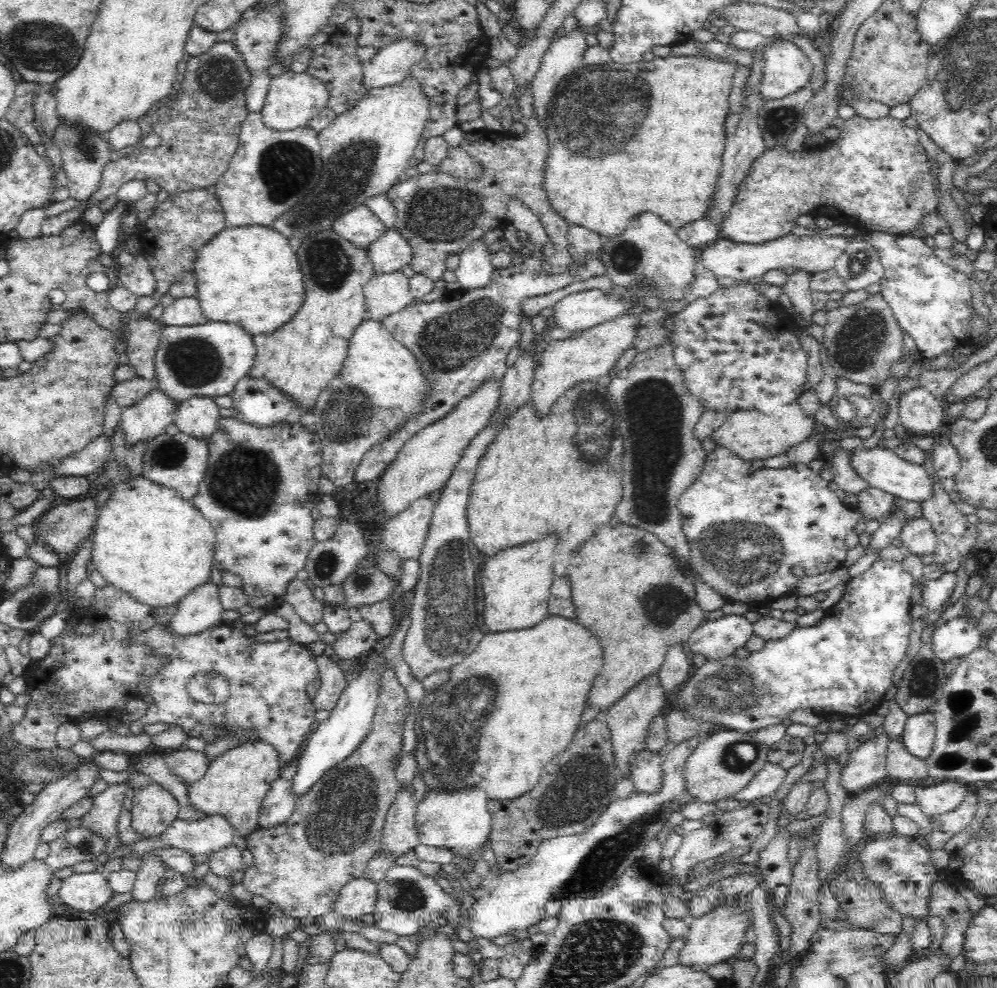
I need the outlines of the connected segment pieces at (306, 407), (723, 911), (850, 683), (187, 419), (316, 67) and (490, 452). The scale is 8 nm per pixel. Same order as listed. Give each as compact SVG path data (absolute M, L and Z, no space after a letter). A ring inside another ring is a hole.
M332 227L320 230L318 234L312 234L310 244L306 242L297 257L303 272L303 281L306 286L302 306L298 308L296 316L288 320L288 324L274 330L272 334L258 334L253 336L255 344L255 361L248 373L251 378L267 380L278 391L295 401L298 408L304 413L315 409L320 393L328 386L328 383L338 377L338 372L346 358L348 342L352 332L360 322L367 317L364 286L375 272L367 254L367 247L360 248L348 240L335 234Z
M738 894L734 901L722 897L718 906L698 919L689 920L689 936L680 952L679 965L703 968L738 957L741 946L746 942L747 929L753 926L754 911L750 905L750 896Z
M897 507L886 516L880 520L878 529L871 535L872 539L868 545L868 566L858 573L858 576L854 576L848 580L846 588L844 589L843 595L838 600L838 602L830 607L824 618L811 627L796 627L790 630L790 632L784 636L784 638L776 638L776 640L766 640L764 648L758 650L758 652L750 652L746 650L745 646L740 646L736 648L735 654L730 654L730 656L724 656L724 658L712 658L712 660L706 660L704 663L697 667L693 667L690 672L689 678L680 686L676 692L672 692L670 695L672 710L682 711L684 715L694 717L698 721L704 723L710 723L712 731L730 729L731 731L743 732L743 733L755 733L760 729L766 728L770 725L777 725L780 723L787 723L789 716L797 711L798 709L810 710L813 714L817 714L821 717L828 716L842 716L844 719L856 720L860 716L865 714L870 714L872 712L879 712L884 710L884 695L886 690L893 685L894 669L904 656L906 656L906 650L908 650L908 634L912 630L912 620L910 619L910 593L912 588L914 588L914 577L910 576L910 573L906 572L903 564L900 561L882 559L880 558L880 553L883 549L893 545L894 540L900 538L902 534L903 526L908 522L908 517L906 517L905 512Z
M193 397L178 403L175 424L180 432L208 440L218 430L221 408L215 398Z
M353 16L343 24L342 28L330 34L328 42L311 46L312 55L305 73L316 77L326 85L329 96L327 107L332 109L336 116L350 110L367 93L363 81L362 62L356 54L356 49L359 47L356 42L358 30L360 30L360 21Z
M586 380L570 388L555 402L550 409L550 415L546 417L538 417L534 402L528 398L527 404L516 410L497 433L475 469L466 506L466 520L472 544L486 556L494 556L496 552L504 551L510 546L518 547L525 543L542 541L550 532L556 532L558 546L555 549L553 573L555 576L567 574L566 560L569 563L572 558L570 554L579 549L576 544L584 544L590 536L593 537L592 532L615 515L616 506L622 498L621 465L624 449L619 422L620 414L614 399L610 397L607 387L597 381ZM581 439L582 456L580 448L576 446Z

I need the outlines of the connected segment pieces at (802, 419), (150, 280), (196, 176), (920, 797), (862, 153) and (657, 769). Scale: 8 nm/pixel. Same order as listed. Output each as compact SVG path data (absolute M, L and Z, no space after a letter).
M797 401L784 404L770 415L758 410L734 412L711 435L711 438L717 446L729 449L742 461L758 461L785 453L790 448L810 439L812 434L820 429L814 416L807 416Z
M140 254L128 266L117 267L117 275L120 284L138 297L151 298L155 293L157 280L148 261Z
M219 41L205 54L192 57L187 64L183 85L170 106L156 106L146 120L146 129L160 137L159 146L138 146L130 156L112 159L102 170L98 188L88 200L88 208L104 201L130 180L156 182L168 194L211 188L228 170L239 144L239 132L246 120L245 92L250 84L250 71L235 44Z
M944 780L934 785L915 788L916 803L929 816L954 810L971 788L955 780Z
M855 115L845 120L840 136L818 152L802 147L796 151L785 149L778 144L765 149L748 170L746 178L740 183L735 204L723 220L718 239L730 239L735 243L762 244L776 240L793 232L800 216L818 218L826 216L836 223L856 227L861 230L883 232L892 235L918 237L933 248L935 241L927 234L921 234L924 217L937 211L937 191L934 185L934 171L928 155L918 141L917 128L908 127L904 121L884 116L870 120Z
M644 748L628 762L635 790L650 794L662 786L662 756Z

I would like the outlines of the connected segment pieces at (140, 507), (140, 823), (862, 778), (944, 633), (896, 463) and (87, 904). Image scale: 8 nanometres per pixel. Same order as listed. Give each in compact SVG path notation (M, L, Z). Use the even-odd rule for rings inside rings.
M144 476L133 477L126 483L124 488L112 488L110 490L104 506L98 510L97 522L93 529L91 558L93 566L107 582L113 584L116 588L127 592L127 594L133 596L142 604L154 608L170 607L172 604L178 605L188 592L194 591L194 588L197 588L210 580L210 568L212 568L215 552L215 533L214 530L212 530L209 521L207 521L203 514L195 508L195 505L190 500L182 499L176 491L152 483L152 481L146 479Z
M150 783L137 790L131 809L132 830L144 838L160 836L172 824L178 812L178 801L165 787Z
M883 730L881 734L869 735L849 754L846 767L841 770L840 784L849 794L866 790L870 784L880 782L887 773L886 751L891 737Z
M961 616L935 626L932 646L934 654L942 661L948 662L956 656L966 656L980 646L981 632Z
M861 446L850 452L850 462L853 470L869 487L878 488L896 498L900 497L904 500L922 503L922 500L930 499L932 492L934 492L933 480L921 465L911 464L903 460L889 448L876 446L865 449Z
M105 872L72 873L59 891L62 903L71 913L92 914L102 909L116 894Z

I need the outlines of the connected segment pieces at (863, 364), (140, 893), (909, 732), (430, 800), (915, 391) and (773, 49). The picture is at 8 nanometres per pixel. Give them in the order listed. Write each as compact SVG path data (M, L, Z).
M882 295L868 296L864 302L838 307L827 312L824 342L829 363L837 376L872 389L880 386L890 374L896 360L902 356L902 348L908 344L892 309Z
M148 855L140 861L137 874L138 878L131 889L133 900L138 903L146 903L156 895L156 886L166 874L166 864L159 856Z
M931 710L909 716L901 734L903 747L912 756L925 761L934 746L935 730L935 716Z
M473 786L449 792L433 789L417 804L415 826L420 843L436 848L453 848L458 856L467 856L474 848L486 844L490 836L491 812L487 795Z
M916 386L901 393L898 402L900 422L910 433L930 433L943 426L945 405L928 389Z
M782 38L766 44L764 49L758 89L765 100L784 98L808 85L813 64L797 44Z

